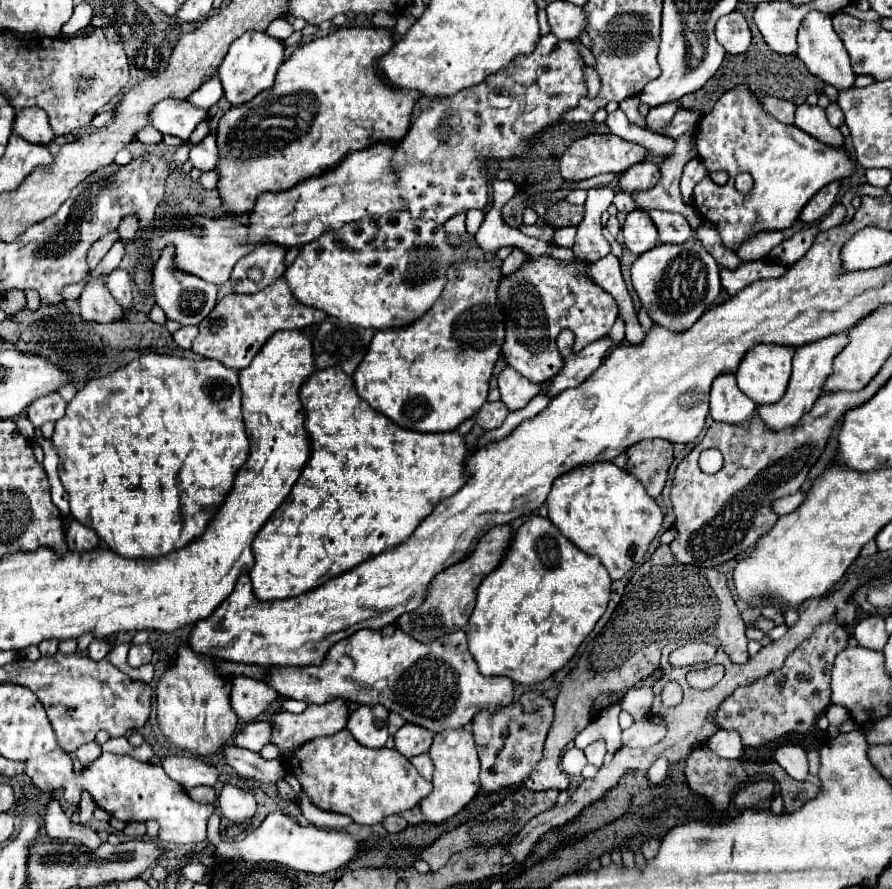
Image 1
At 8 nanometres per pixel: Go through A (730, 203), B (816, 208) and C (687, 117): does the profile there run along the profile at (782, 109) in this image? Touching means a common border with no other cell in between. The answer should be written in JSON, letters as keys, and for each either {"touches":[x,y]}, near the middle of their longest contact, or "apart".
{"A":{"touches":[770,114]},"B":"apart","C":"apart"}

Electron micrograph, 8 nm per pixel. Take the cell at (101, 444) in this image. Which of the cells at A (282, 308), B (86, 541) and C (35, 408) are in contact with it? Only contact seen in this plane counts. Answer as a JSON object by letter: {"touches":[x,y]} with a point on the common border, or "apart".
{"A":{"touches":[218,361]},"B":{"touches":[89,527]},"C":{"touches":[64,415]}}

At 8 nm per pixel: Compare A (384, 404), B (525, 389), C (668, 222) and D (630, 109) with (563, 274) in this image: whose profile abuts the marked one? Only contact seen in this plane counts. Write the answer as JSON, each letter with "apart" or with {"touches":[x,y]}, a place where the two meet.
{"A":{"touches":[501,313]},"B":{"touches":[523,376]},"C":"apart","D":"apart"}

